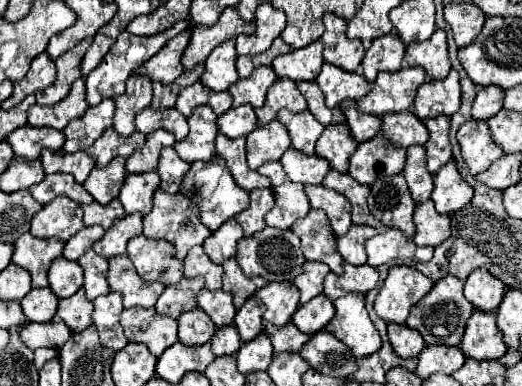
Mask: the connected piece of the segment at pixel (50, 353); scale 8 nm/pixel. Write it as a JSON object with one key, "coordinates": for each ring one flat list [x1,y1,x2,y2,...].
{"coordinates":[[38,348,36,352,34,352,34,364,36,364,36,368,40,370,48,360,52,360,52,358,56,358,58,356,58,350,52,350,52,348]]}

